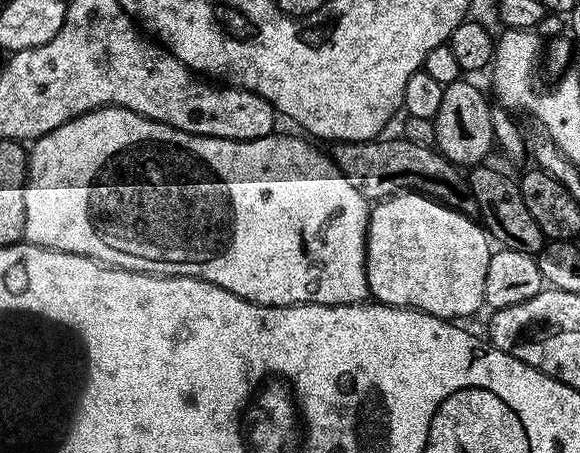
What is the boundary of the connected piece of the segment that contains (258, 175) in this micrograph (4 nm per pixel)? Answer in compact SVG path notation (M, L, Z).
M101 107L90 113L81 113L45 137L36 138L31 146L28 180L24 186L24 241L29 245L41 245L44 249L91 257L102 265L129 269L135 273L155 273L162 277L197 277L242 299L257 301L259 305L359 305L367 302L370 294L364 256L370 203L362 195L352 192L350 183L346 183L327 152L319 153L311 145L311 140L300 137L273 135L253 141L231 141L187 133L172 125L152 121L141 113L119 107Z

